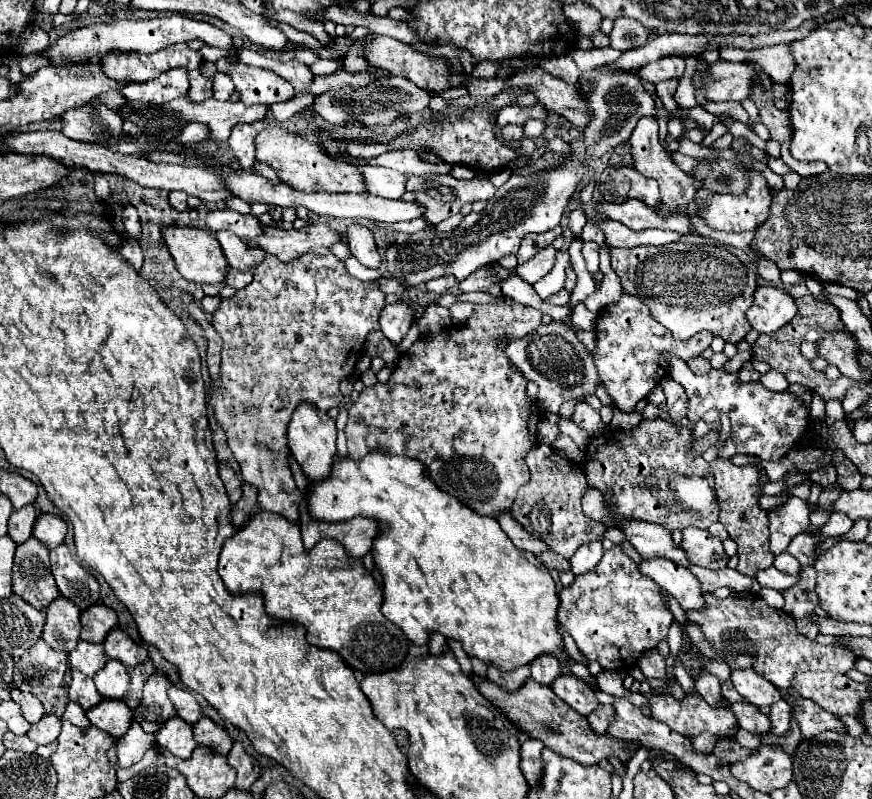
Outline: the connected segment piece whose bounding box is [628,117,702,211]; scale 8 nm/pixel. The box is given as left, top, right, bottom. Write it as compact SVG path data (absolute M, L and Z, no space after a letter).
M642 117L638 125L632 131L630 137L630 155L632 155L632 165L642 173L658 181L660 185L660 195L662 195L662 205L658 211L676 211L676 209L686 209L688 203L694 199L696 191L702 187L702 183L690 175L686 175L668 155L668 151L660 145L658 139L658 121L654 117Z

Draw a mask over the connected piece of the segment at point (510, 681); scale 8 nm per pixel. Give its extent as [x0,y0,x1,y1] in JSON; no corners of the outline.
[488,665,530,691]

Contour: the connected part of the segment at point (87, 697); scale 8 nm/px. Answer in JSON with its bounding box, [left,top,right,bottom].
[68,671,102,711]

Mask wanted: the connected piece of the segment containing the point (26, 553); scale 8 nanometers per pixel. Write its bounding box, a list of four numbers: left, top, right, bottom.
[12,537,60,611]

